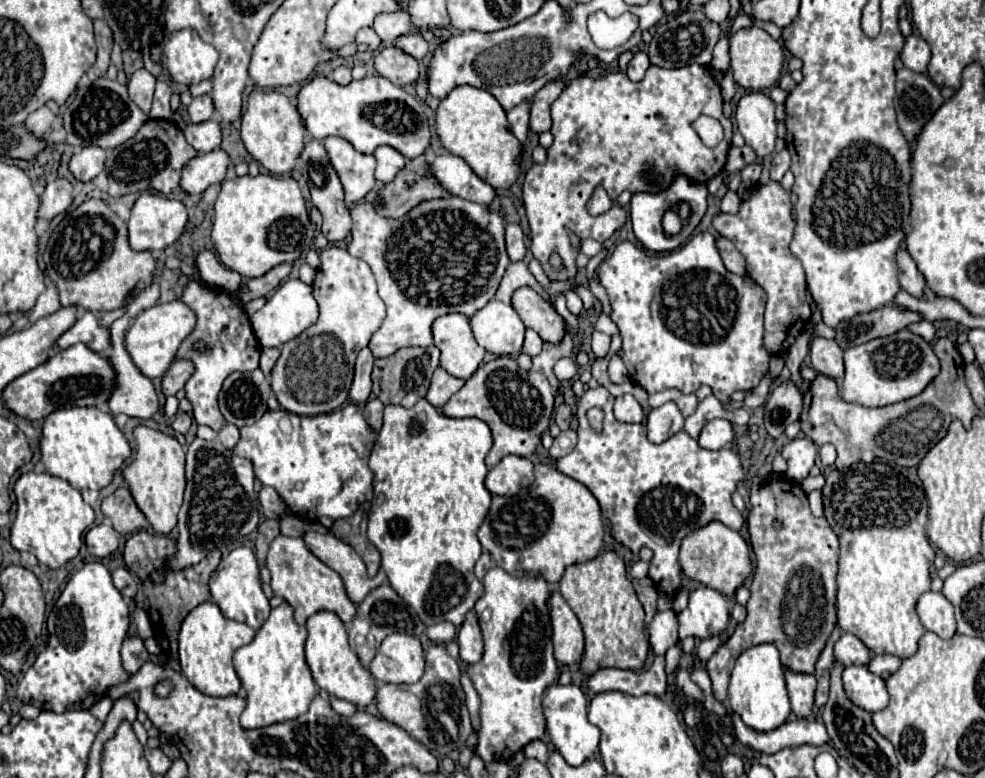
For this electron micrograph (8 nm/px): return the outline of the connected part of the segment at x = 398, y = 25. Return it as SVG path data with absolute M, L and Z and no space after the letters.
M379 13L373 23L375 33L381 37L383 45L393 45L397 37L413 31L413 25L409 23L407 13Z

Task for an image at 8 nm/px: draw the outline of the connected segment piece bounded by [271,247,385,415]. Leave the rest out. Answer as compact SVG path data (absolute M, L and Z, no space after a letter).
M327 247L321 251L321 267L313 281L313 295L321 309L317 323L295 337L295 341L283 345L281 357L271 373L271 385L281 407L297 415L331 413L347 401L355 357L367 347L371 335L385 319L385 305L377 295L369 265L349 255L343 247Z

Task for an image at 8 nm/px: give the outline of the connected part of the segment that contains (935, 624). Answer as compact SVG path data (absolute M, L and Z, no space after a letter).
M935 591L923 593L915 603L917 615L927 631L937 633L941 639L951 639L955 635L953 605Z

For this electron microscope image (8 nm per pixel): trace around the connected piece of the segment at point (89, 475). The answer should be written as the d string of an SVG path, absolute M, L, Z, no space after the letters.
M97 407L59 409L45 419L41 431L41 455L47 471L69 481L79 491L101 491L107 487L113 481L115 471L131 455L131 447L113 417Z

